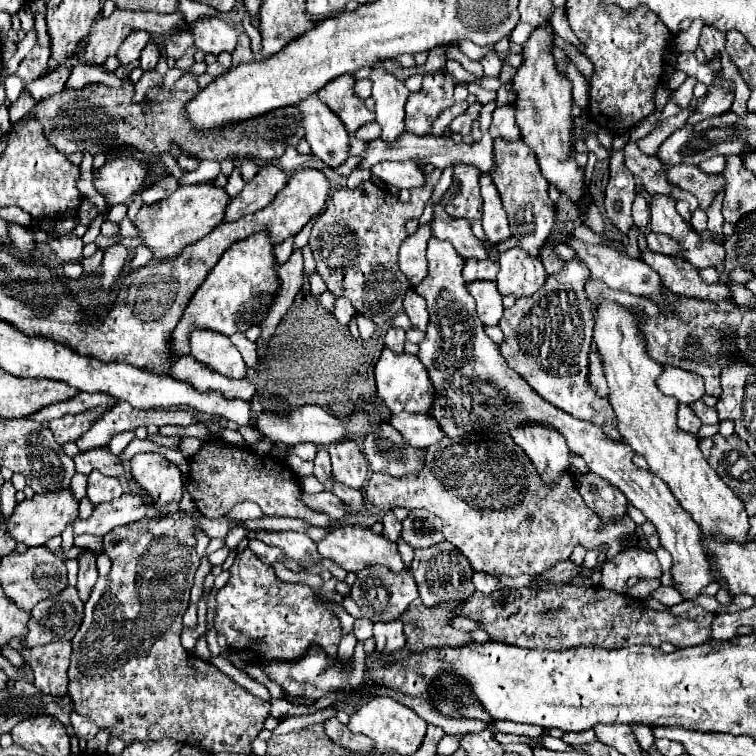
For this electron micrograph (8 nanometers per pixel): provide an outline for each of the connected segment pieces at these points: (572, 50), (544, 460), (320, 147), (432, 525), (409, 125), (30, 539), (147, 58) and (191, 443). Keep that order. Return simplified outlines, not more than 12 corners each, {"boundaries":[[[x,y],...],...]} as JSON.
{"boundaries":[[[553,32],[553,46],[563,48],[589,81],[592,63],[570,43]],[[514,428],[544,484],[558,484],[570,452],[552,428]],[[316,94],[298,102],[312,154],[328,168],[348,158],[342,120]],[[410,510],[402,540],[428,548],[444,540],[442,520],[428,510]],[[444,72],[426,74],[408,96],[406,130],[428,134],[454,104],[455,83]],[[72,492],[16,504],[6,532],[44,546],[78,518]],[[154,40],[146,44],[140,56],[142,70],[154,70],[160,58]],[[184,438],[180,451],[185,457],[193,456],[203,442],[197,438]]]}

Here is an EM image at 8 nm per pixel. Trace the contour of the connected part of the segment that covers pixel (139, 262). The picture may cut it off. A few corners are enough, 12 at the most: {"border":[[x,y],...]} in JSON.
{"border":[[146,246],[134,248],[130,270],[146,266],[152,252]]}

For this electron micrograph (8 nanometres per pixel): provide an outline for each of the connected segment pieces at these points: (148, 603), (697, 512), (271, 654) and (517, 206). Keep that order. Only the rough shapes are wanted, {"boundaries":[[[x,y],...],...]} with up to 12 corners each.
{"boundaries":[[[198,510],[114,528],[68,694],[126,744],[250,752],[270,704],[180,644]],[[596,302],[618,432],[706,544],[748,544],[744,504],[676,424],[630,308]],[[252,550],[216,592],[214,628],[272,662],[320,646],[338,616]],[[522,138],[494,140],[496,184],[520,248],[554,226],[548,180]]]}

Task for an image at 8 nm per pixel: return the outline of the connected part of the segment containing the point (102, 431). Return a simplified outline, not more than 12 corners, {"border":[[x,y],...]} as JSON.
{"border":[[116,402],[78,438],[80,452],[140,426],[188,426],[190,412],[146,412]]}

